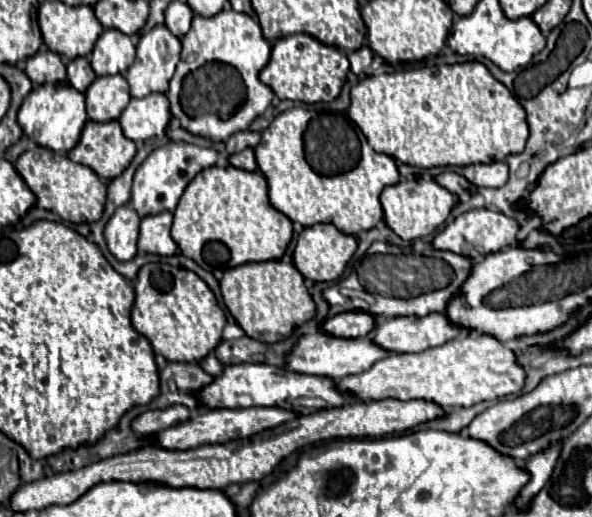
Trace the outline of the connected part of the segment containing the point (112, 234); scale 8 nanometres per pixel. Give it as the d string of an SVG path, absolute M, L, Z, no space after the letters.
M123 205L115 211L105 227L105 241L117 261L131 261L137 253L139 215L131 205Z

